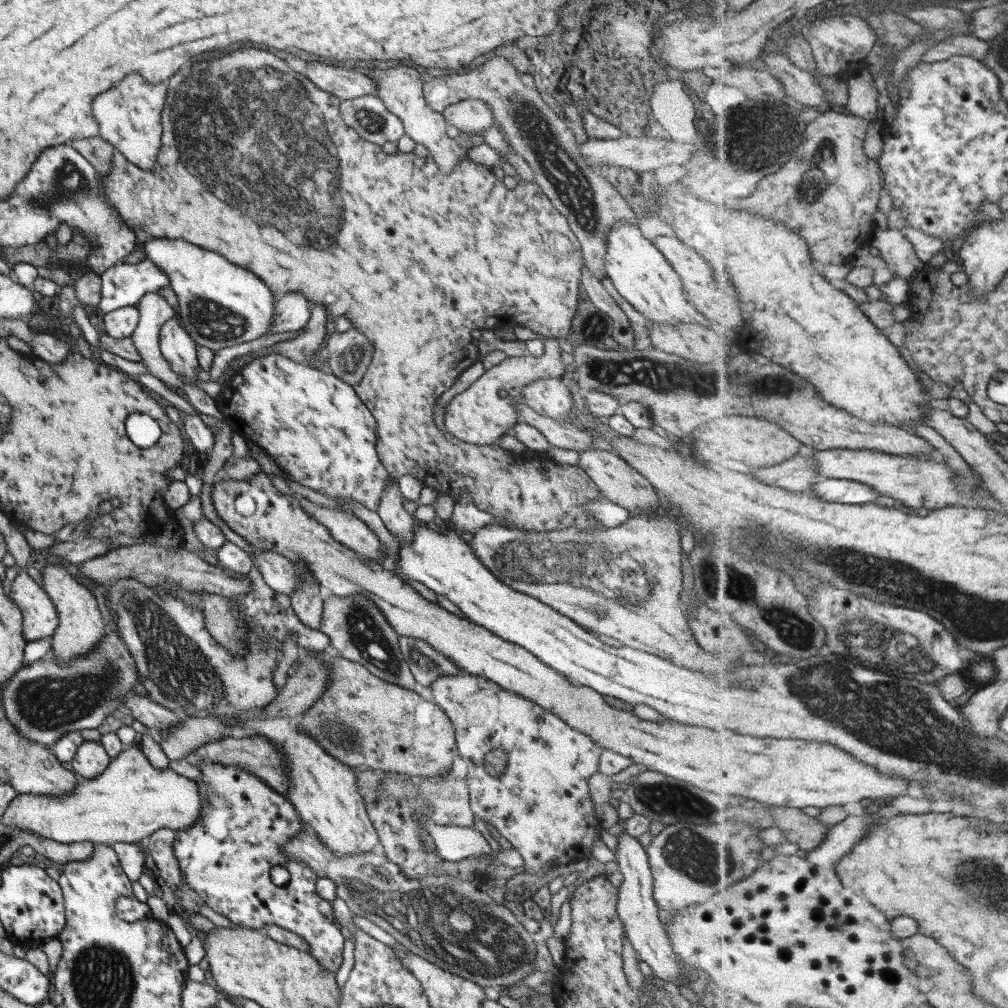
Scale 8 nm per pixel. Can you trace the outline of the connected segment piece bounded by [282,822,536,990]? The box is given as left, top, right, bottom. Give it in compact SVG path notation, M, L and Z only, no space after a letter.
M304 822L302 829L282 847L284 856L306 863L319 877L331 878L336 883L337 896L345 900L352 914L373 922L394 936L409 952L421 956L446 972L474 981L483 988L489 986L498 990L514 985L535 972L532 970L532 961L536 956L533 935L526 931L521 918L516 918L504 904L496 903L492 897L480 891L478 882L448 875L410 878L401 872L397 864L390 862L385 854L378 856L368 852L336 857L320 841L320 836Z

